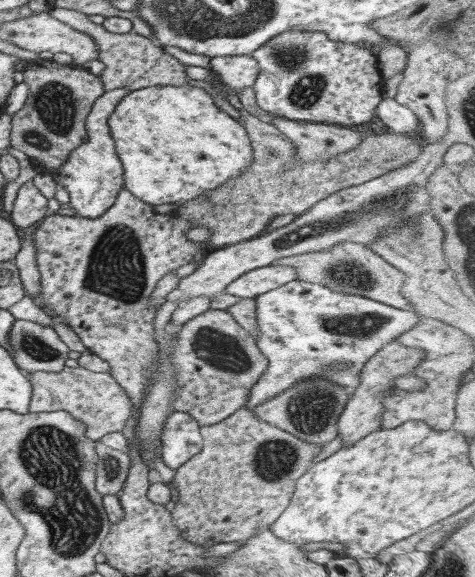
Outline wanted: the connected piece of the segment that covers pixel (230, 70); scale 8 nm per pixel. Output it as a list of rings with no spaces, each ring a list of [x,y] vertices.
[[[251,55],[211,58],[210,65],[208,82],[212,84],[218,79],[237,96],[242,89],[253,86],[260,72],[257,61]]]

